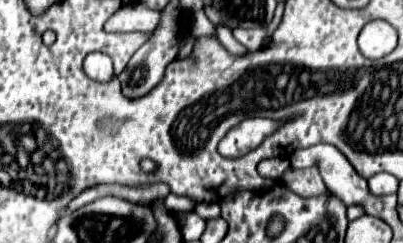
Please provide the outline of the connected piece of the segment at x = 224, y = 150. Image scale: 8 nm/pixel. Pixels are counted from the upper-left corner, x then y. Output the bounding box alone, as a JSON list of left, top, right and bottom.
[219,118,279,158]

